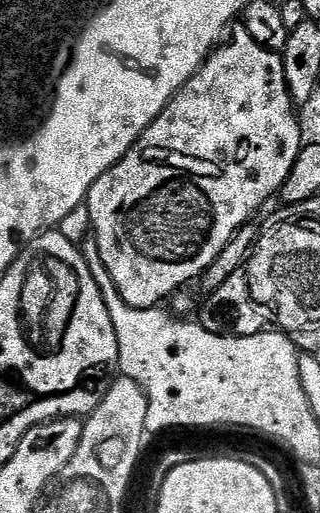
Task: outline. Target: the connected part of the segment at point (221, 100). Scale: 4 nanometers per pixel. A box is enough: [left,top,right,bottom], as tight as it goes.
[87,28,303,309]

